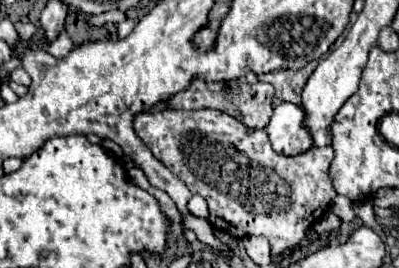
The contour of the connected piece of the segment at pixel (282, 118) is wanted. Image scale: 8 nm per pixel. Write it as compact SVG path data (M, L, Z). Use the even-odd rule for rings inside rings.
M280 103L274 107L274 115L266 125L266 133L270 137L272 149L280 155L298 155L312 147L310 135L302 125L304 111L298 105Z

